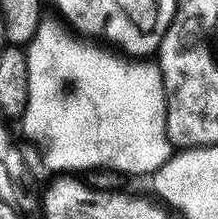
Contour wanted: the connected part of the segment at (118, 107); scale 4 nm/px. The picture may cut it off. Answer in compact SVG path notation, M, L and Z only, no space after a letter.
M47 18L42 21L36 34L31 38L30 43L26 45L25 51L29 62L29 102L25 106L21 117L24 134L39 147L39 152L43 155L44 166L52 168L52 173L55 174L75 174L78 173L78 168L83 168L82 170L110 168L112 172L120 173L124 177L143 175L146 177L148 174L152 174L166 162L173 152L173 145L167 138L167 95L165 94L163 75L158 63L147 58L124 58L122 55L114 54L109 50L106 50L107 52L98 52L97 49L90 48L87 45L90 43L75 40L70 40L53 21Z

